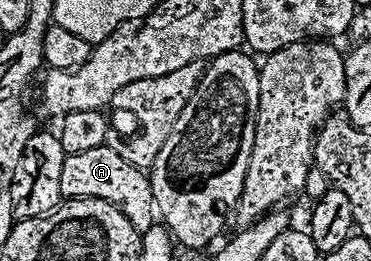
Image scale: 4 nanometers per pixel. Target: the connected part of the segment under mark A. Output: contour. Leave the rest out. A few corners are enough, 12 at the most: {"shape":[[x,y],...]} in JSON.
{"shape":[[119,148],[64,155],[64,198],[101,198],[141,234],[157,220],[148,173]]}

